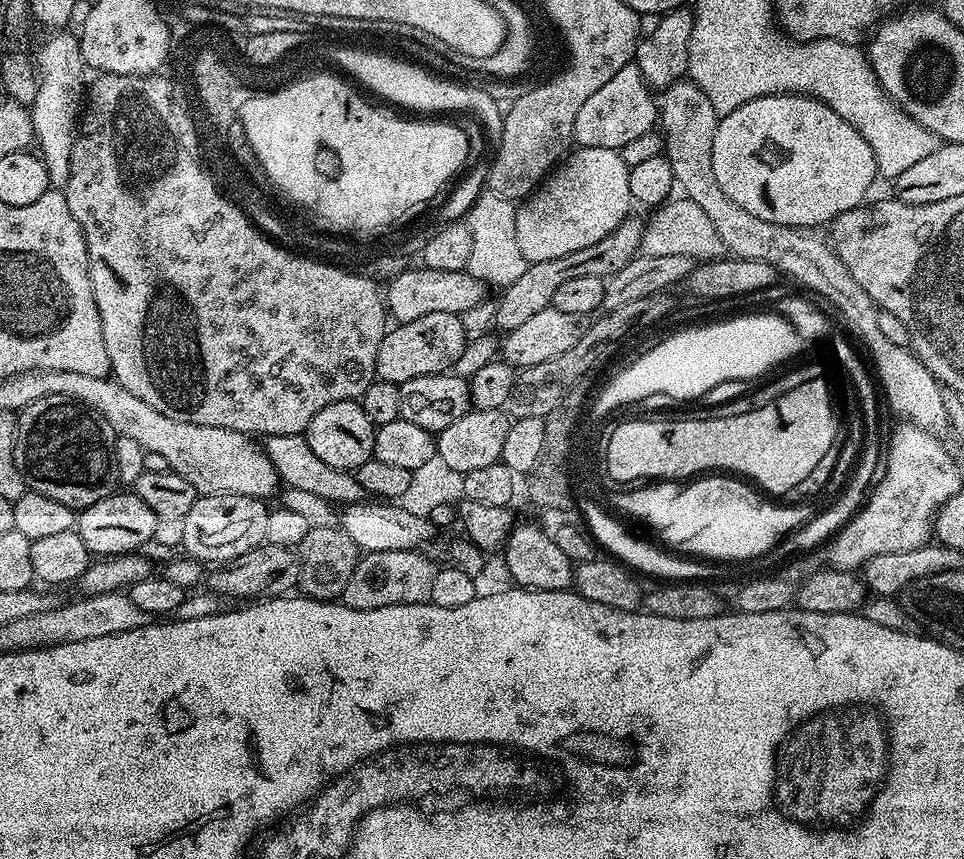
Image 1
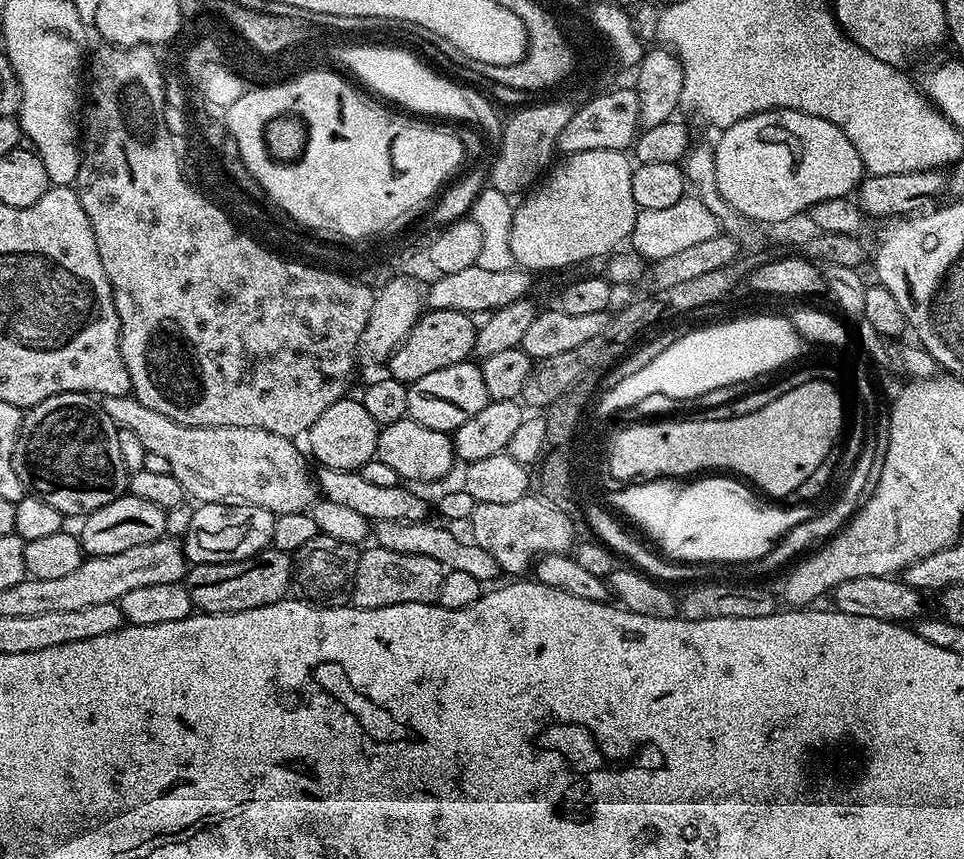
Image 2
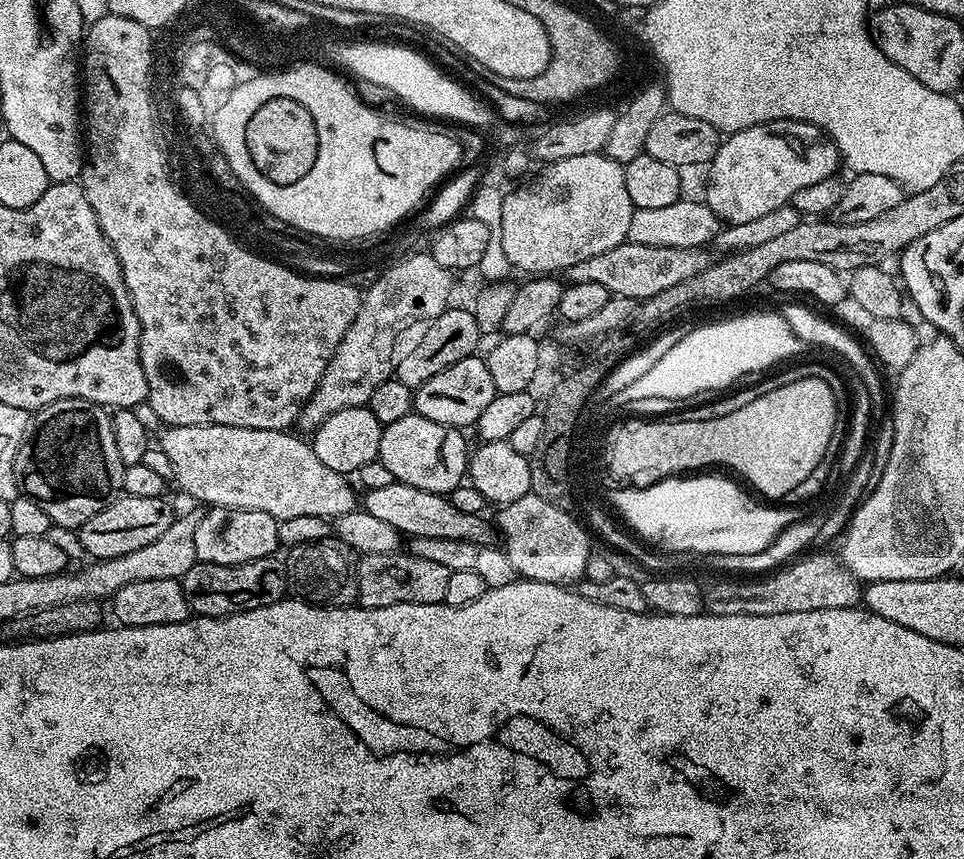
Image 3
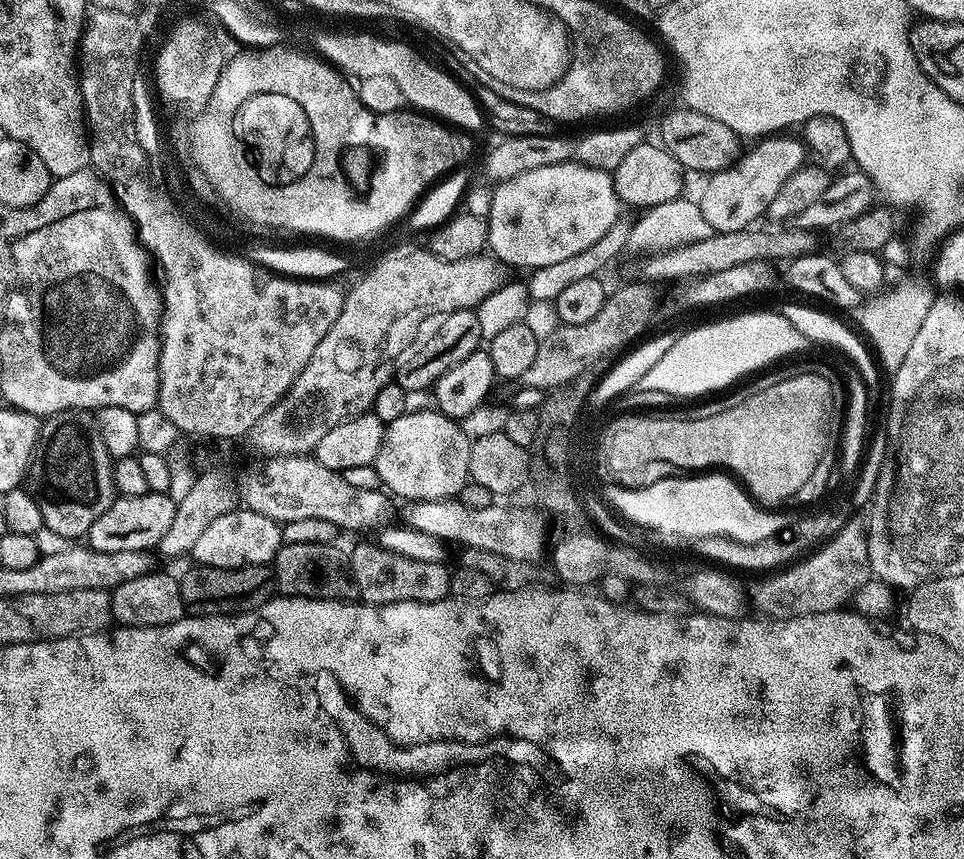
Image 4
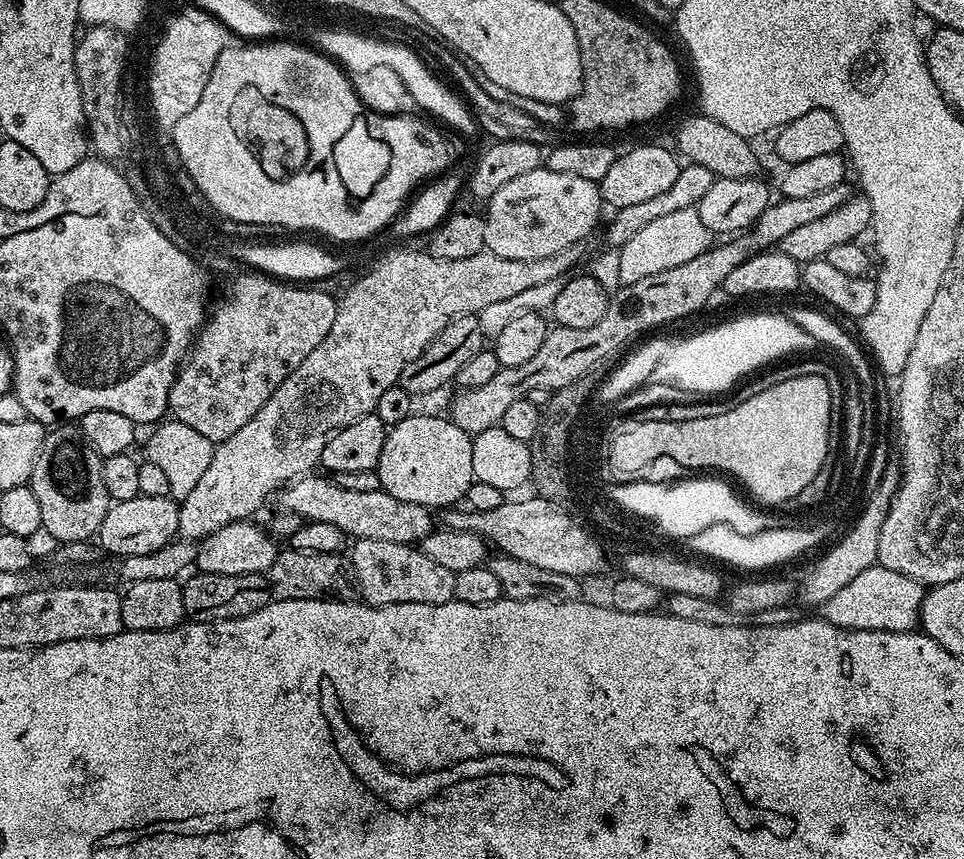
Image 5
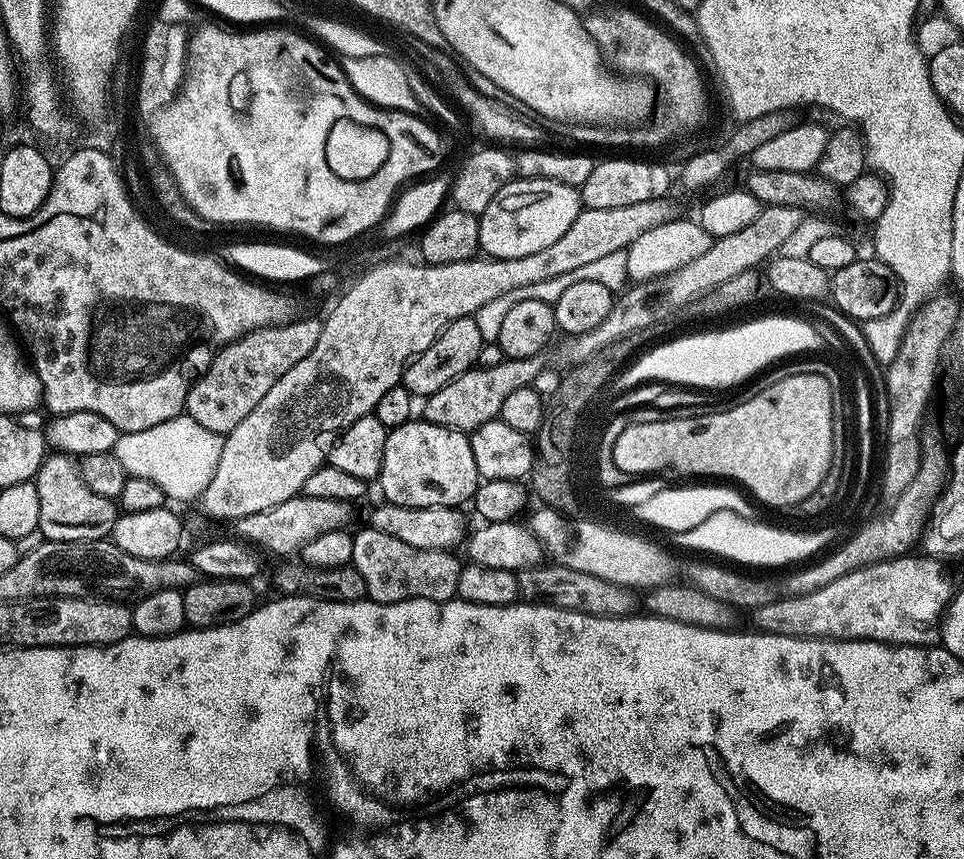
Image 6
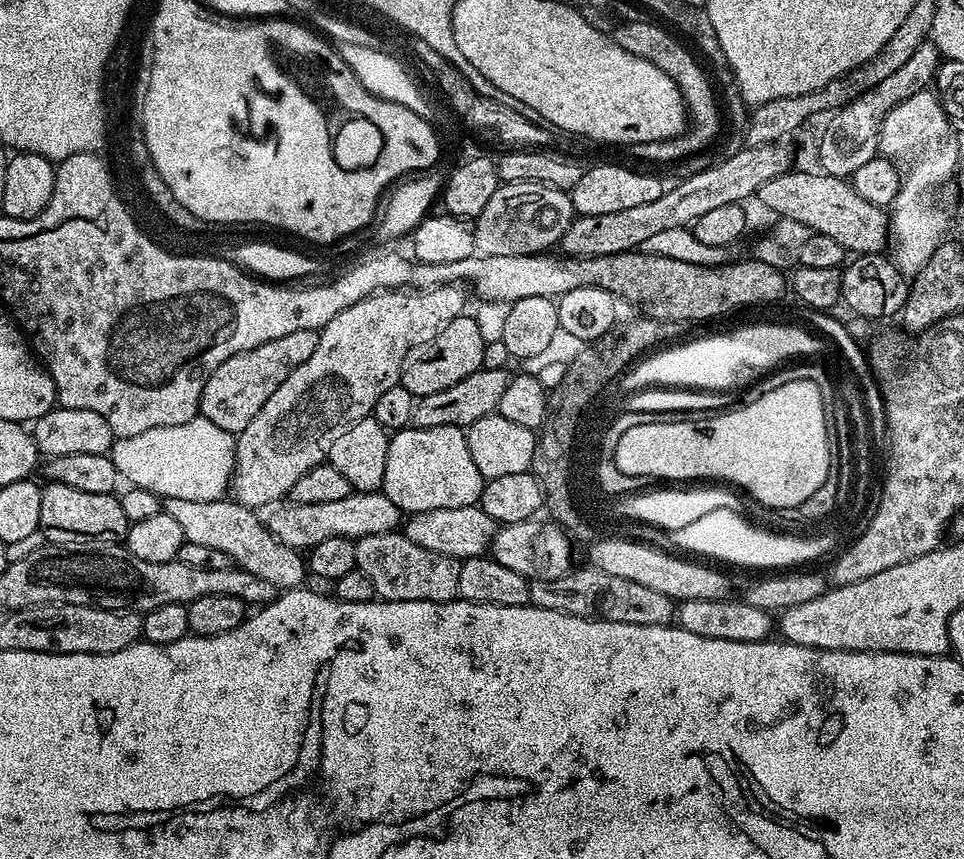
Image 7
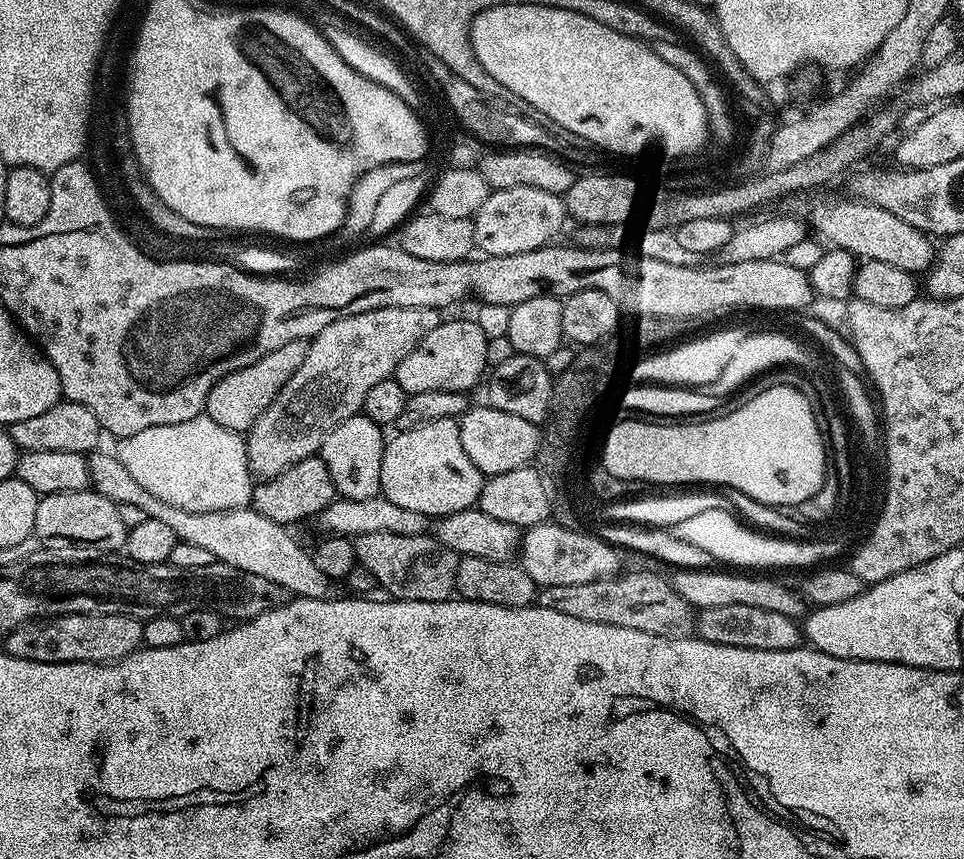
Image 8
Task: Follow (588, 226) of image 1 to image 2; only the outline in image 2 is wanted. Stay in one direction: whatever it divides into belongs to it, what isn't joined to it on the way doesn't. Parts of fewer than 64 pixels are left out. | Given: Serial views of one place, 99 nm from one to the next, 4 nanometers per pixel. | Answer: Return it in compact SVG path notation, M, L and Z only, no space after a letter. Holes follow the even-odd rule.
M586 150L557 163L523 197L525 200L515 205L510 226L513 261L539 274L617 251L623 245L620 243L631 237L638 211L632 189L634 164L626 157L614 150Z

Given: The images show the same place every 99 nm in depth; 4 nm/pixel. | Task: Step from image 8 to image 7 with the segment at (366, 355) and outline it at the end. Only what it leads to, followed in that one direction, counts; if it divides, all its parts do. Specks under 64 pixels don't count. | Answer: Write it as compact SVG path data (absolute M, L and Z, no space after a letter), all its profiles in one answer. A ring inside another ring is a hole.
M439 284L433 288L394 288L375 292L372 296L346 306L342 314L334 314L330 322L319 329L318 346L314 354L266 398L266 406L250 418L250 426L236 436L236 471L232 473L231 495L237 504L261 510L267 504L283 501L292 491L294 482L314 466L325 463L334 438L360 420L371 417L372 407L390 386L400 383L402 362L414 346L430 342L454 318L465 315L464 292L460 284Z

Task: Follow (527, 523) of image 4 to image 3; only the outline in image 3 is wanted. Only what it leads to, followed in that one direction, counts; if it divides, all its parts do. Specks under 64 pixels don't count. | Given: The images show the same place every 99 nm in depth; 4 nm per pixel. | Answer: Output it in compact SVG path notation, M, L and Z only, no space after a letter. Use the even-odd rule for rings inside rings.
M399 482L381 486L379 490L365 491L362 496L362 508L381 522L394 526L394 530L398 530L404 538L458 538L479 544L491 544L494 540L493 525L489 521L487 524L483 515L465 514L462 510L455 509L447 495L439 496Z

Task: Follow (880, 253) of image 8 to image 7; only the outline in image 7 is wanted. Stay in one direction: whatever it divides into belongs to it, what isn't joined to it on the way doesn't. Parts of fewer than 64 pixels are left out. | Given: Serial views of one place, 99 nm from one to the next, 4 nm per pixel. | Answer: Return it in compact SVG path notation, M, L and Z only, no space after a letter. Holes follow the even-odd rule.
M793 170L778 174L778 178L770 178L766 186L754 193L755 199L760 199L761 206L769 208L773 217L802 222L802 226L811 229L814 234L834 238L834 242L838 242L845 253L865 256L883 253L884 247L890 244L889 213L874 206L874 202L866 202L866 198L855 192L845 177L825 176L816 172Z

